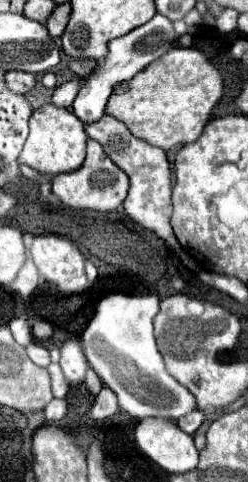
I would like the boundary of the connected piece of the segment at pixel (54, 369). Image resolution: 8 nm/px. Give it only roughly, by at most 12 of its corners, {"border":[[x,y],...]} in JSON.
{"border":[[51,364],[55,398],[65,398],[69,382],[65,380],[61,366]]}

